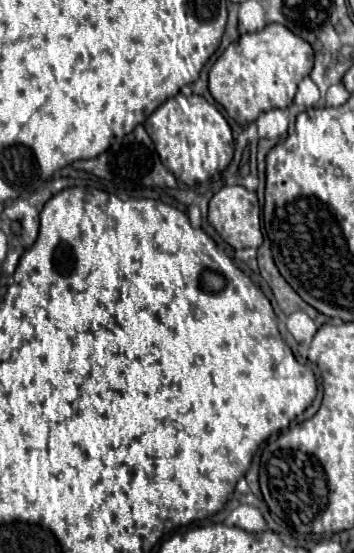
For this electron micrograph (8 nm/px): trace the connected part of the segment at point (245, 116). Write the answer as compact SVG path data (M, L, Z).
M268 24L262 32L242 34L214 62L208 74L208 90L226 114L240 126L254 122L268 108L288 108L296 86L314 66L312 46L300 36L288 32L282 24Z

